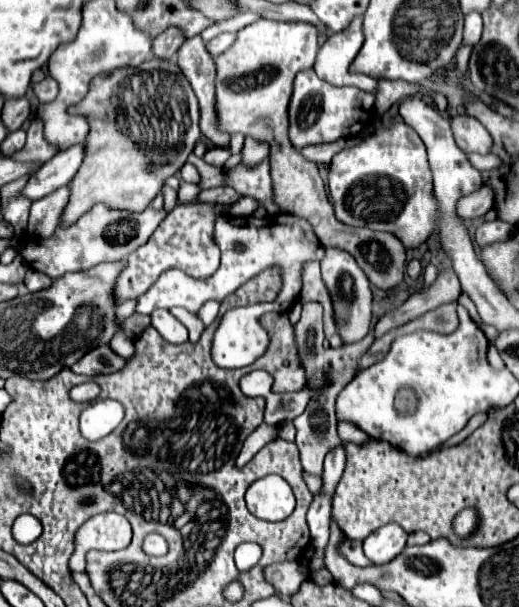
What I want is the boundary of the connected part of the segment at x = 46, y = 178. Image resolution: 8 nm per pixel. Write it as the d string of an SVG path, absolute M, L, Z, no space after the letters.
M75 145L75 147L69 147L67 151L57 153L53 159L43 163L29 177L21 195L27 197L29 201L37 201L37 199L57 191L59 187L67 185L73 179L81 161L83 161L83 145Z

